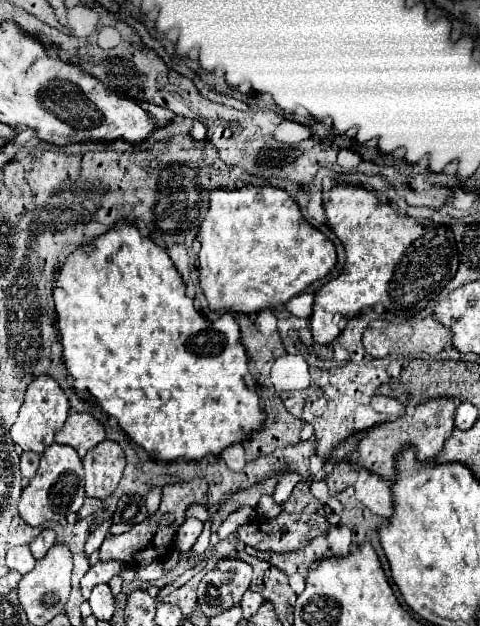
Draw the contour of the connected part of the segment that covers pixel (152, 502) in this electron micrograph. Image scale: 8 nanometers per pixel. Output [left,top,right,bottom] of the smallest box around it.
[145,487,161,517]

